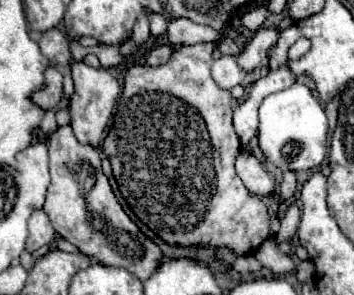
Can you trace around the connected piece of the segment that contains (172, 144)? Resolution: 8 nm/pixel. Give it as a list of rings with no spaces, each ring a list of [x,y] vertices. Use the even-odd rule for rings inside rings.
[[[212,42],[176,46],[172,60],[166,66],[132,66],[126,72],[122,98],[118,102],[118,112],[114,114],[114,126],[110,128],[102,150],[112,162],[112,172],[122,198],[166,244],[230,248],[238,256],[246,256],[270,236],[270,214],[262,198],[252,196],[236,176],[234,160],[240,142],[232,128],[232,96],[228,90],[218,88],[210,76],[214,48],[216,44]]]

